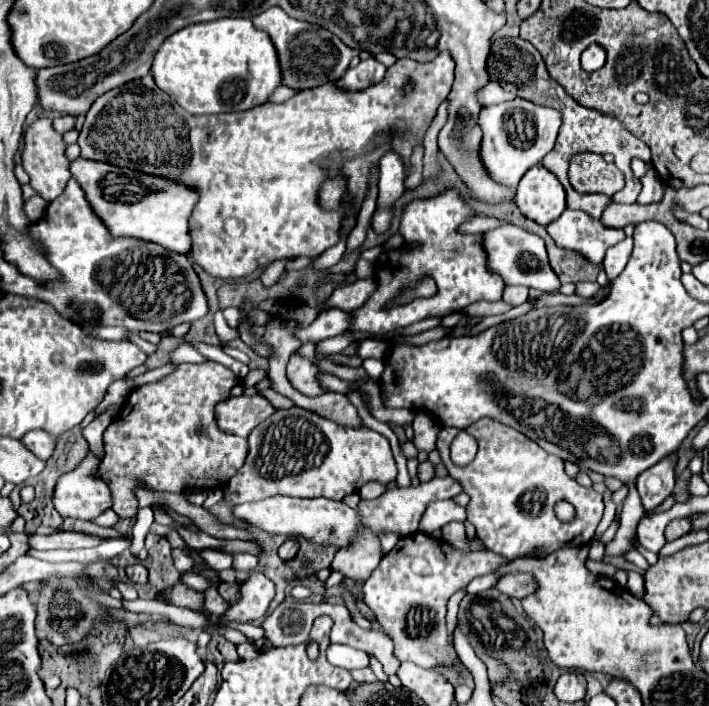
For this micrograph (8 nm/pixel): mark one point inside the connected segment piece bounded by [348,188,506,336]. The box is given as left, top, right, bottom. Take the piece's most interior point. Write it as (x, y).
(458, 262)

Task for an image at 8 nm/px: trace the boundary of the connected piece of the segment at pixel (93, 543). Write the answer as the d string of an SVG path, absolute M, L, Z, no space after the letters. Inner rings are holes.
M70 530L70 532L56 532L56 534L36 534L28 540L30 548L36 548L36 550L48 550L48 548L96 548L98 544L102 542L100 536L96 534L88 534L88 532L76 532L76 530Z

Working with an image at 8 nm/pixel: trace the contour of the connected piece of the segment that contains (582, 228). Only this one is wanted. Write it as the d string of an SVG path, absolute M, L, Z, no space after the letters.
M568 208L560 214L558 220L550 222L546 230L562 250L578 252L596 266L604 262L604 254L610 246L626 238L624 230L606 228L586 212Z

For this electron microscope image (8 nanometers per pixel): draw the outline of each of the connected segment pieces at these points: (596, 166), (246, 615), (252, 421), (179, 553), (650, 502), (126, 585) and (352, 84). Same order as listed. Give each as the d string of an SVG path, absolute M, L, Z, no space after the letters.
M594 152L576 154L570 162L568 178L570 178L570 184L574 186L574 190L578 190L582 194L612 196L614 192L622 190L622 186L624 186L622 172L614 164L604 162L604 158Z
M264 574L250 576L248 580L242 582L238 590L240 598L232 602L230 608L220 616L222 626L226 626L228 622L246 624L262 618L268 610L268 604L274 600L274 592L276 592L276 586L268 576Z
M260 394L228 398L216 404L216 424L222 432L234 436L248 436L252 428L268 418L276 408Z
M174 548L172 556L174 556L174 566L176 566L178 572L190 572L192 570L192 560L190 560L190 556L188 556L186 550Z
M670 454L662 462L658 462L656 466L638 476L636 488L640 492L646 512L660 506L664 498L672 494L676 482L676 464L678 464L678 454Z
M116 580L114 586L120 590L122 598L124 600L136 600L138 598L138 592L136 592L136 586L130 584L130 582L122 582L122 580Z
M370 56L368 60L362 60L356 68L348 68L346 74L338 80L338 86L348 90L360 90L380 82L384 78L384 72L386 72L386 66L378 62L374 56Z

